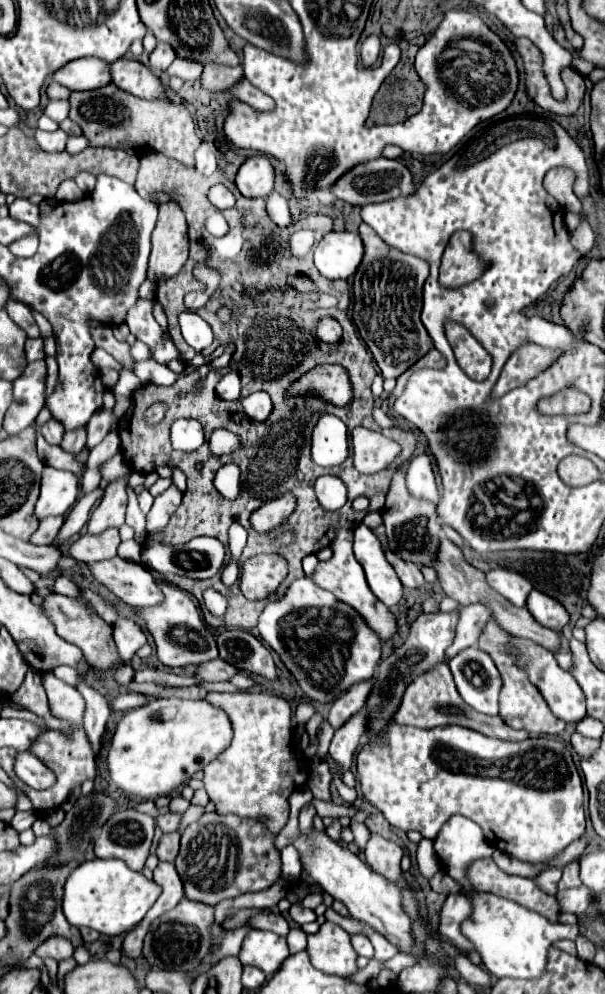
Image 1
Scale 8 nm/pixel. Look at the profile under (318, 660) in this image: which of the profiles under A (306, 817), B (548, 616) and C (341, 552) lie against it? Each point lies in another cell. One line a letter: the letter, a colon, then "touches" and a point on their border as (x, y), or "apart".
A: apart
B: apart
C: touches (348, 605)

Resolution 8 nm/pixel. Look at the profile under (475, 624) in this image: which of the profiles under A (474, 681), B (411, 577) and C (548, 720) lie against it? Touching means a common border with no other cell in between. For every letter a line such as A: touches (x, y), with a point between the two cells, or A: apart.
A: touches (462, 649)
B: apart
C: touches (481, 631)

